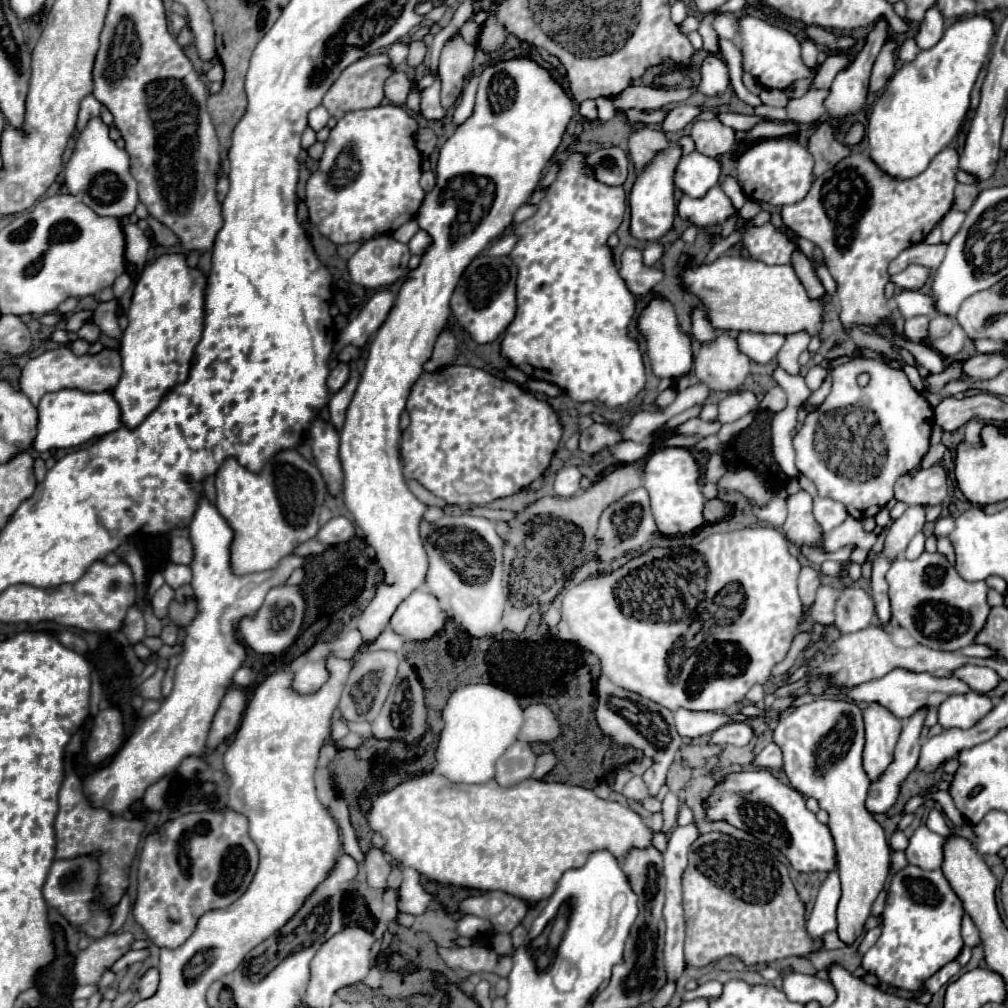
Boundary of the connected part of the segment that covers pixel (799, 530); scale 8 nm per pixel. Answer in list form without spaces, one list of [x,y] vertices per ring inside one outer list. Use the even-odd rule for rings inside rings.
[[[806,491],[786,497],[788,503],[788,519],[782,525],[782,533],[792,543],[804,543],[810,547],[822,549],[822,529],[812,519],[812,497]]]

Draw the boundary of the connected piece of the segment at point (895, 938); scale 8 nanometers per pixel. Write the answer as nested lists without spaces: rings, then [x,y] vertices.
[[[906,865],[894,873],[890,881],[880,925],[882,935],[862,957],[862,967],[876,975],[880,983],[894,985],[910,993],[922,993],[924,983],[960,955],[964,947],[960,935],[962,917],[962,901],[952,891],[942,869],[924,871],[920,867]]]

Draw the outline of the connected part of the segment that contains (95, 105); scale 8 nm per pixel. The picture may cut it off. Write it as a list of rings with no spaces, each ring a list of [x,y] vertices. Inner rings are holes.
[[[90,93],[88,97],[84,97],[84,101],[80,103],[80,115],[78,115],[78,125],[76,125],[76,129],[80,131],[80,129],[88,123],[88,119],[100,115],[100,107],[102,107],[102,103],[96,101],[96,97],[92,97],[92,93]]]

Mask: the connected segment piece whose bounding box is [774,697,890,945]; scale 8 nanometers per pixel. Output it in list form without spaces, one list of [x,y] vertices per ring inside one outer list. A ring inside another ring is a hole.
[[[846,697],[816,699],[796,707],[790,715],[778,721],[774,729],[774,743],[784,753],[784,773],[790,785],[802,795],[814,797],[820,803],[820,809],[830,815],[828,827],[836,843],[842,881],[842,899],[838,903],[838,935],[846,945],[850,945],[862,937],[872,903],[882,891],[890,871],[890,847],[884,829],[864,807],[870,779],[862,767],[862,711]]]

